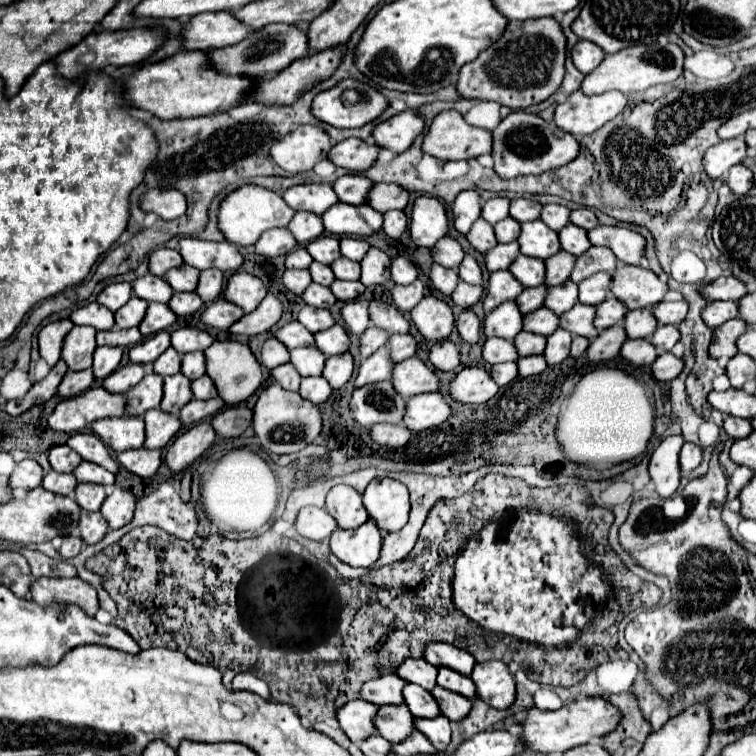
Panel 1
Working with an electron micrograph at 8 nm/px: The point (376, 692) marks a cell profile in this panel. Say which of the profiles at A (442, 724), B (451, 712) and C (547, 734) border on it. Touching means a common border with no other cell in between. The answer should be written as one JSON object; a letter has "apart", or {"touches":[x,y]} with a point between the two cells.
{"A":"apart","B":"apart","C":"apart"}

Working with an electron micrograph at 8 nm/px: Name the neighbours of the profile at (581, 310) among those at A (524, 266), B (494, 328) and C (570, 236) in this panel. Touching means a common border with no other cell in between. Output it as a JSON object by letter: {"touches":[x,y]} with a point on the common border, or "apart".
{"A":"apart","B":"apart","C":"apart"}

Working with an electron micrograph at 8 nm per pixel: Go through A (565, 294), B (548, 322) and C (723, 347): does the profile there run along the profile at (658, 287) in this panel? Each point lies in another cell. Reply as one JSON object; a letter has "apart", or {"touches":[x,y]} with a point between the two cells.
{"A":"apart","B":"apart","C":"apart"}

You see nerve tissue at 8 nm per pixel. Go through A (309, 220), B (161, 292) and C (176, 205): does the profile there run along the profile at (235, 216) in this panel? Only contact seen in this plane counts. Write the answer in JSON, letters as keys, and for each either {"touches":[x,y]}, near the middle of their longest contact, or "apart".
{"A":{"touches":[291,218]},"B":"apart","C":"apart"}

